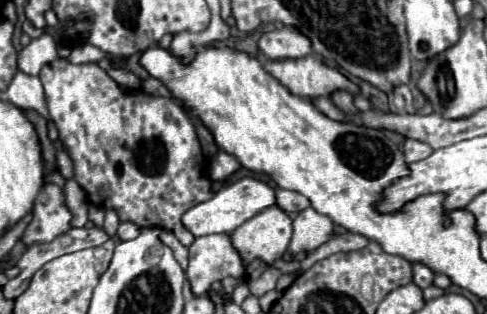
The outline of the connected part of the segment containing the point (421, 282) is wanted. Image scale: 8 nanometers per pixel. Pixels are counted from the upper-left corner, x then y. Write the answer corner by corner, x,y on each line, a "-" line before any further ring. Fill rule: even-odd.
413,264
413,282
419,286
419,288
427,288
433,284
433,272
423,266
423,264

